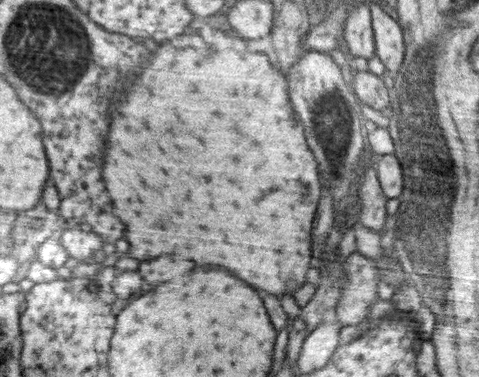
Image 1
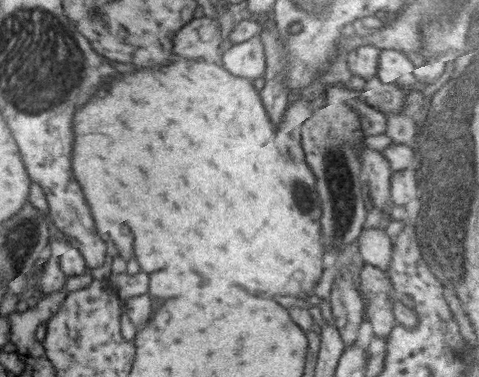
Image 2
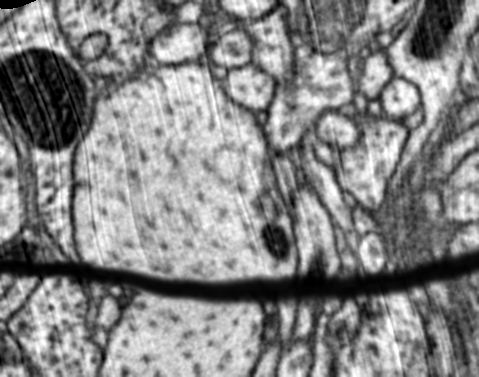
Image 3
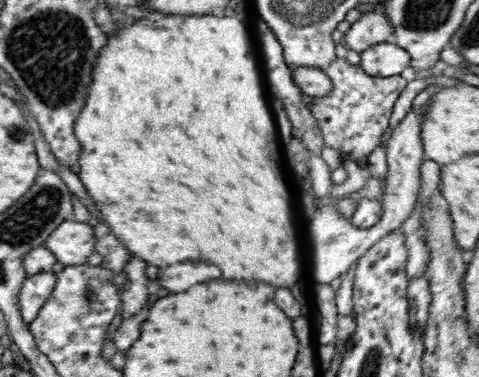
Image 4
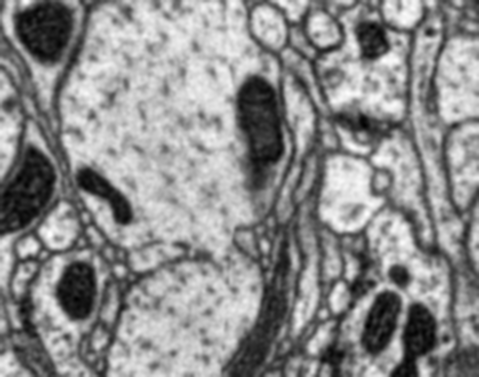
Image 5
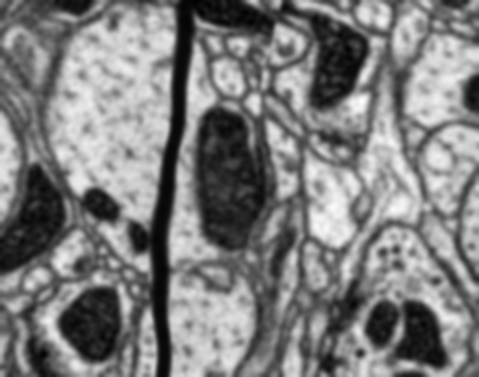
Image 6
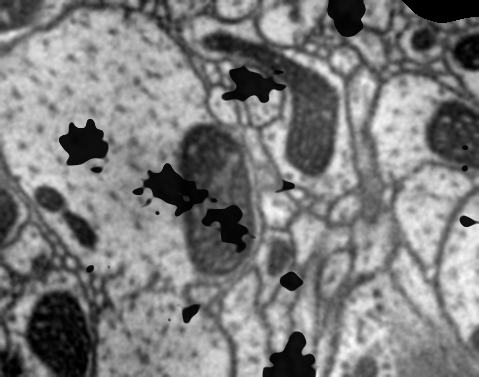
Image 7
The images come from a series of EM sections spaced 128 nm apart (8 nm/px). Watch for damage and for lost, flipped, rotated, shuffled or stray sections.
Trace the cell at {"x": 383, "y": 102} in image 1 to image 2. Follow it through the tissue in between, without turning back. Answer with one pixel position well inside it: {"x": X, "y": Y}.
{"x": 383, "y": 96}

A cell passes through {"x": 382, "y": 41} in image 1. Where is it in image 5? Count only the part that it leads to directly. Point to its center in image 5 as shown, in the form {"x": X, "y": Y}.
{"x": 400, "y": 10}

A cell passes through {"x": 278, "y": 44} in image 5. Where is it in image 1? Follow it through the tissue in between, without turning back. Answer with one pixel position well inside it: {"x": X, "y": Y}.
{"x": 251, "y": 18}

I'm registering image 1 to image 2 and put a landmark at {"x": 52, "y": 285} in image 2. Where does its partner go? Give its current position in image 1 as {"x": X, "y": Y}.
{"x": 24, "y": 273}

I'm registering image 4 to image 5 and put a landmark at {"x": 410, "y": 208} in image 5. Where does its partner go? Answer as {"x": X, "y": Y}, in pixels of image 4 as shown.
{"x": 398, "y": 247}

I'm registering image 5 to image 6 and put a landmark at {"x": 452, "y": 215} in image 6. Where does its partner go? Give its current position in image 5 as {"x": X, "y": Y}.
{"x": 457, "y": 206}

